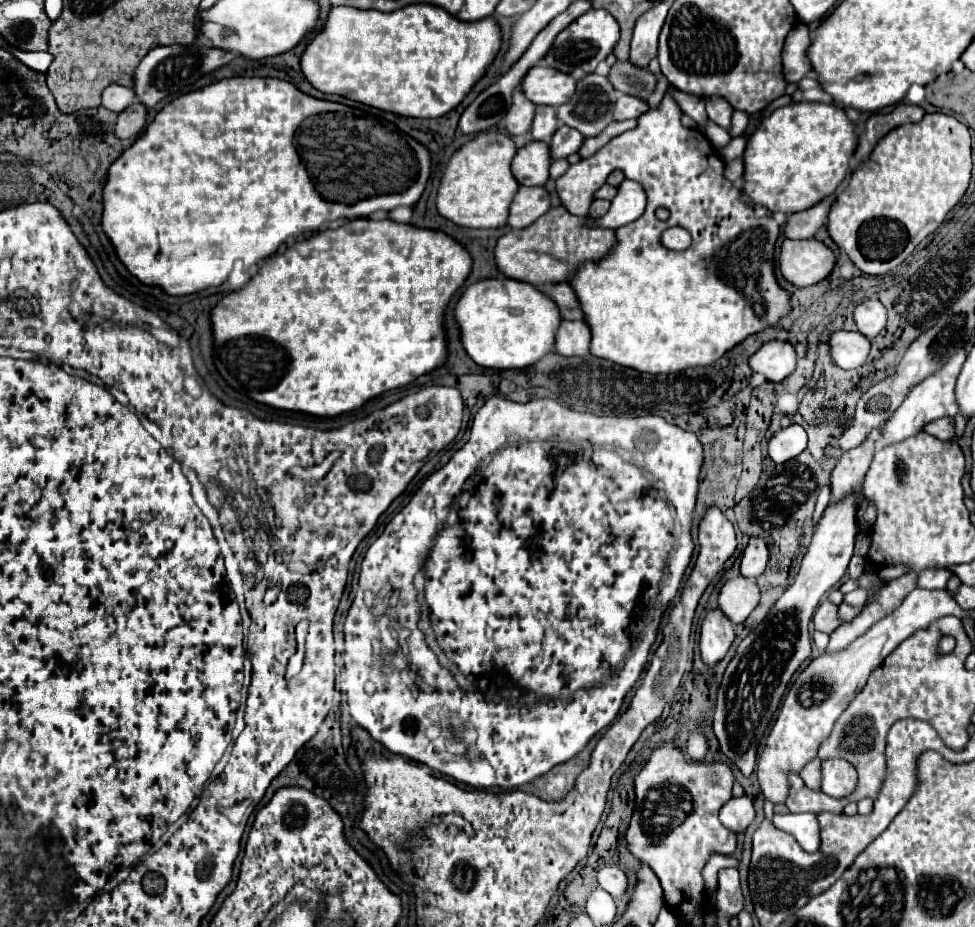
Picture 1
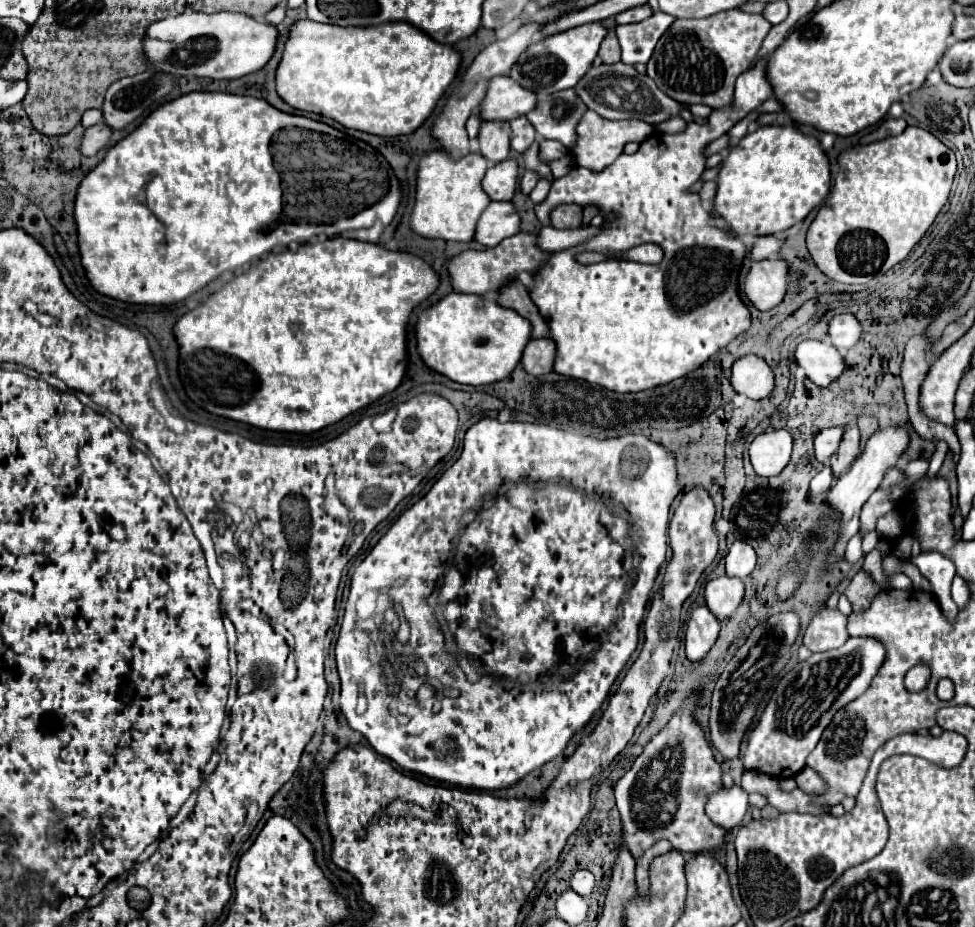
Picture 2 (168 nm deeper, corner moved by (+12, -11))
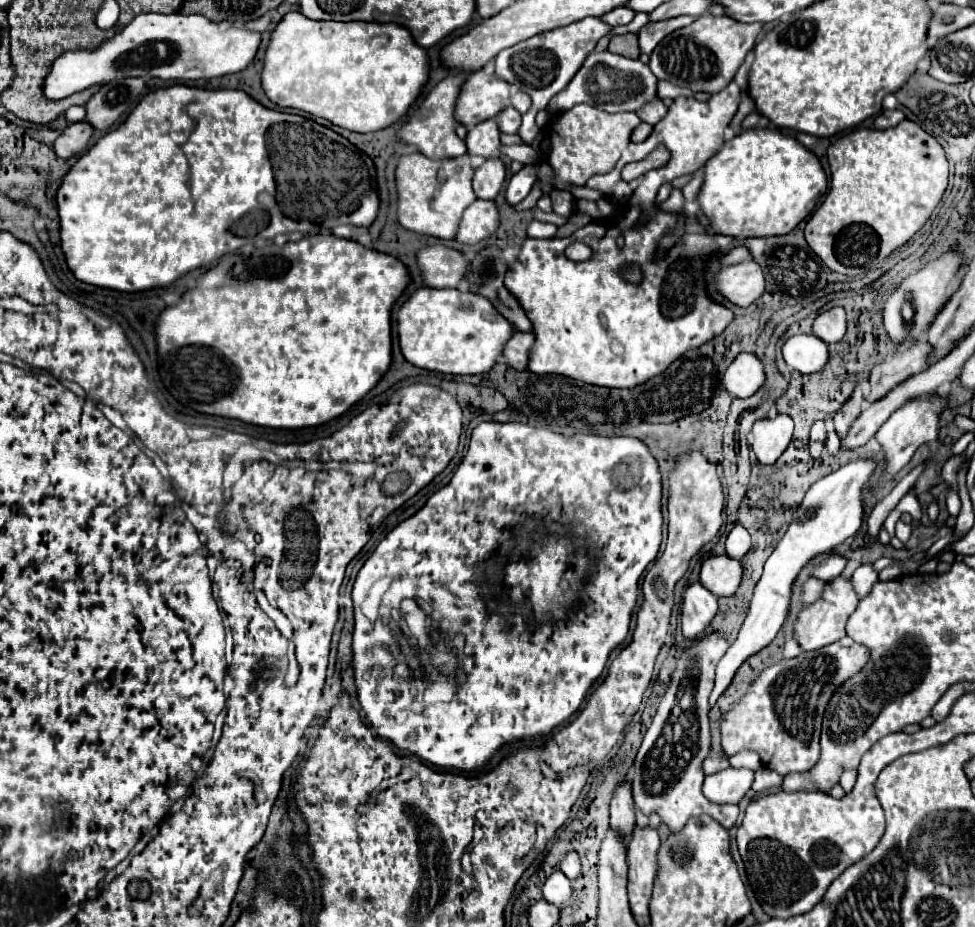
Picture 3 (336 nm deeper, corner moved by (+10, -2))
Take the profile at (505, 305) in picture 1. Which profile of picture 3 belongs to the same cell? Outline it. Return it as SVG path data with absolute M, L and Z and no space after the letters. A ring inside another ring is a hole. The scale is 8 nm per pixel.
M417 288L397 312L399 346L405 360L417 368L463 376L493 368L503 344L515 328L481 296L453 288Z

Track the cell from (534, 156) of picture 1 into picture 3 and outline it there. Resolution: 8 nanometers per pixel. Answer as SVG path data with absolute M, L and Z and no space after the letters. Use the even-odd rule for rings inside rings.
M499 158L485 160L473 174L473 192L481 200L493 200L505 182L505 164Z

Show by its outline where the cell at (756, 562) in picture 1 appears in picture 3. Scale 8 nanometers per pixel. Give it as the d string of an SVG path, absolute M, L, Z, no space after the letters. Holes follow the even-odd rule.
M737 524L729 532L729 536L725 540L725 548L727 548L727 556L741 560L749 552L749 548L751 548L751 536L749 536L749 532L741 524Z

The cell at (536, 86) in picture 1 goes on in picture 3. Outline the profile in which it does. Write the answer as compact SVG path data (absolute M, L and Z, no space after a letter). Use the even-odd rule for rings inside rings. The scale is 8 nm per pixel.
M483 70L473 72L461 86L455 104L455 120L471 130L475 124L495 118L507 106L509 96L511 86L507 82Z

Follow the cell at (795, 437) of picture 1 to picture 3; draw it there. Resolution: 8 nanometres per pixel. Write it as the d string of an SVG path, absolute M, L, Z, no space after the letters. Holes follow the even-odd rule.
M787 414L763 418L753 424L751 448L761 464L775 464L787 450L793 434L793 420Z

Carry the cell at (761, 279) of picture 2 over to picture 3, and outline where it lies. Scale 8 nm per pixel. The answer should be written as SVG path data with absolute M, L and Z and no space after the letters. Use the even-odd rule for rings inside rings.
M753 260L725 266L715 274L715 288L731 304L749 306L763 294L763 270Z

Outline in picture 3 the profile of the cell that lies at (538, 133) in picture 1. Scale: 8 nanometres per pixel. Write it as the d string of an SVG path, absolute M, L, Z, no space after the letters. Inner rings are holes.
M507 106L507 108L503 108L503 112L499 112L497 124L499 124L501 132L505 132L505 134L517 134L519 124L521 124L521 114L515 112L515 108Z

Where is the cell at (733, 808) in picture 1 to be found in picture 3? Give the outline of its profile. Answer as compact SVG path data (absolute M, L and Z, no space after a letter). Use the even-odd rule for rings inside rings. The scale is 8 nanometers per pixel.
M725 768L705 778L703 794L717 804L739 804L745 792L753 784L753 770L749 768Z

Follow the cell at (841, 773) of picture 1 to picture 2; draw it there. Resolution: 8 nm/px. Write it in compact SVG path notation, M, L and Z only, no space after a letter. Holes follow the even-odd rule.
M805 767L799 775L795 775L795 781L797 781L797 787L809 795L823 795L825 789L827 789L827 783L823 781L821 775L817 775L815 769L811 767Z

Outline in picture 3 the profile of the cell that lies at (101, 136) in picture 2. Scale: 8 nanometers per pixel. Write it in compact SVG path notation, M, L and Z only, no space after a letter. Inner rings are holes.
M75 122L69 124L53 142L53 150L59 158L67 160L87 148L87 142L93 134L93 128L87 122Z

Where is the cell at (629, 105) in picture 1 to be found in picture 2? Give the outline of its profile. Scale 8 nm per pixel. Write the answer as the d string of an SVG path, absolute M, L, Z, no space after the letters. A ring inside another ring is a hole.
M587 111L585 117L581 119L581 123L577 125L577 135L579 141L577 145L571 149L575 163L581 167L589 167L589 169L603 169L605 165L613 163L615 157L619 157L619 153L623 151L623 145L629 141L645 141L645 137L649 137L653 133L653 127L645 121L637 121L637 119L625 119L625 121L611 121L605 117L599 117L593 111Z

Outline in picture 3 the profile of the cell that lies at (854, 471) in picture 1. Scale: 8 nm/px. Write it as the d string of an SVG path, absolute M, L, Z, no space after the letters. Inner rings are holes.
M857 386L851 394L851 398L841 406L841 410L835 414L833 418L833 424L835 424L835 430L837 434L843 438L847 434L847 428L851 426L851 422L855 420L855 416L859 416L859 412L863 410L863 390L861 386Z

